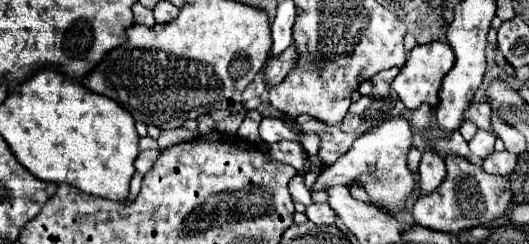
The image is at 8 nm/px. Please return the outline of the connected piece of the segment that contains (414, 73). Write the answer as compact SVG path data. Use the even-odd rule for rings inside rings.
M429 42L429 44L423 44L423 46L415 46L409 52L409 58L403 64L401 72L391 82L391 88L397 92L397 96L401 98L401 102L409 110L419 108L423 102L429 104L429 106L435 106L439 84L441 84L443 76L453 68L453 64L455 64L455 54L453 54L451 46L445 44L445 42Z

